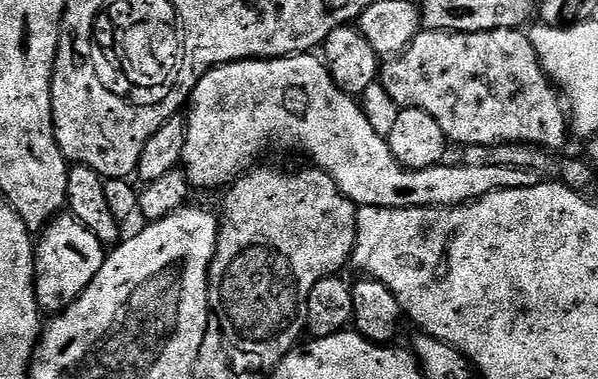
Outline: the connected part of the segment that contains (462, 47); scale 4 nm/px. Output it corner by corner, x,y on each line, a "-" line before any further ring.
496,29
480,33
419,30
401,55
387,58
380,67
380,87
395,103
395,108
411,107
436,117
451,144
498,146
501,143
529,143
541,149
562,147
568,136
568,111
560,92
546,75
546,70
532,49
525,30

